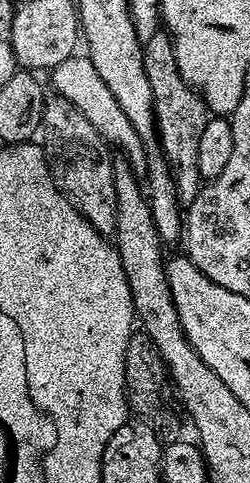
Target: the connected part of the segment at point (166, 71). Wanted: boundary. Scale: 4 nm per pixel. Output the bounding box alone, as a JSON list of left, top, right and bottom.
[142,30,208,205]

